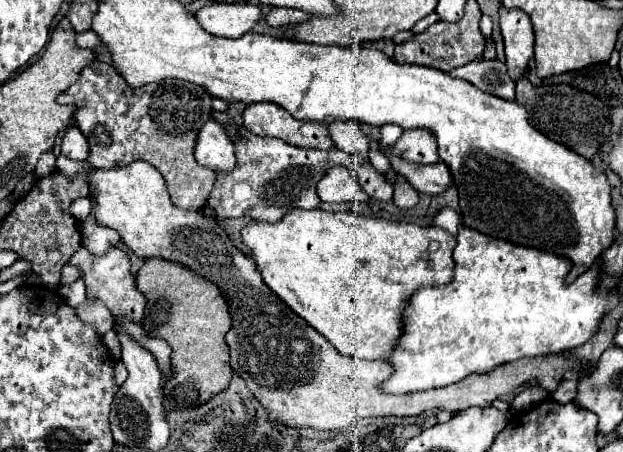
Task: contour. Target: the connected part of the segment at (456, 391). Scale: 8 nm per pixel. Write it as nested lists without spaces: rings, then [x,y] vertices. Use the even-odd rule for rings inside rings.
[[[132,161],[118,169],[96,169],[90,177],[90,193],[96,193],[94,221],[116,229],[122,241],[142,259],[162,257],[182,263],[192,271],[214,281],[230,303],[232,329],[226,335],[230,345],[232,369],[244,377],[248,389],[268,409],[270,417],[290,427],[342,429],[364,417],[396,415],[412,417],[426,409],[446,409],[456,413],[466,407],[486,407],[496,397],[518,389],[524,383],[536,383],[548,393],[556,391],[564,375],[574,371],[588,375],[594,367],[590,361],[566,355],[544,355],[520,359],[496,367],[486,375],[472,375],[456,385],[428,389],[406,395],[384,393],[380,385],[388,379],[386,361],[362,361],[336,351],[318,331],[298,317],[278,295],[262,281],[256,265],[240,253],[228,239],[224,229],[200,211],[184,211],[176,207],[166,191],[164,179],[150,163]]]

